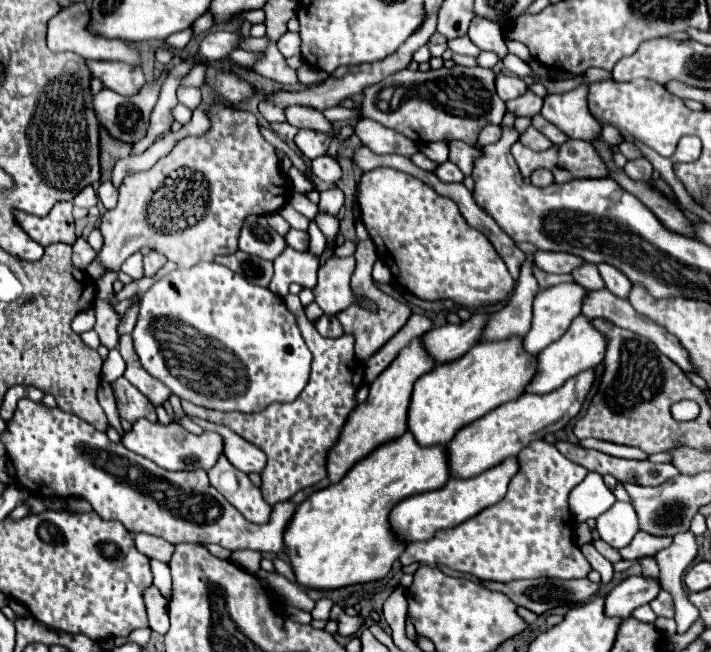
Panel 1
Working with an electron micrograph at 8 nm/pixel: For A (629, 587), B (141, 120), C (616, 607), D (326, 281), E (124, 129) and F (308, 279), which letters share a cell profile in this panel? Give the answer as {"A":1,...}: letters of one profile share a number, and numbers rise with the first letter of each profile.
{"A":1,"B":2,"C":1,"D":3,"E":2,"F":4}

